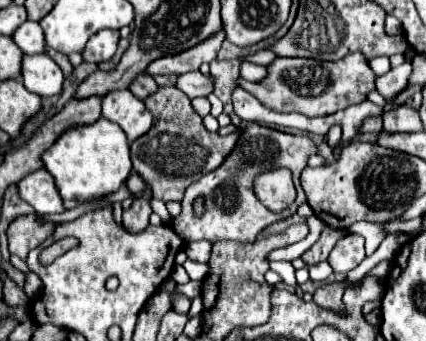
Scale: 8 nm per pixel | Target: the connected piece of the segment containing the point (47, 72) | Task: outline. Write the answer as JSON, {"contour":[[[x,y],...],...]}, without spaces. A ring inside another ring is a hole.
{"contour":[[[26,54],[22,58],[22,84],[26,90],[48,98],[62,90],[64,74],[48,54]]]}

